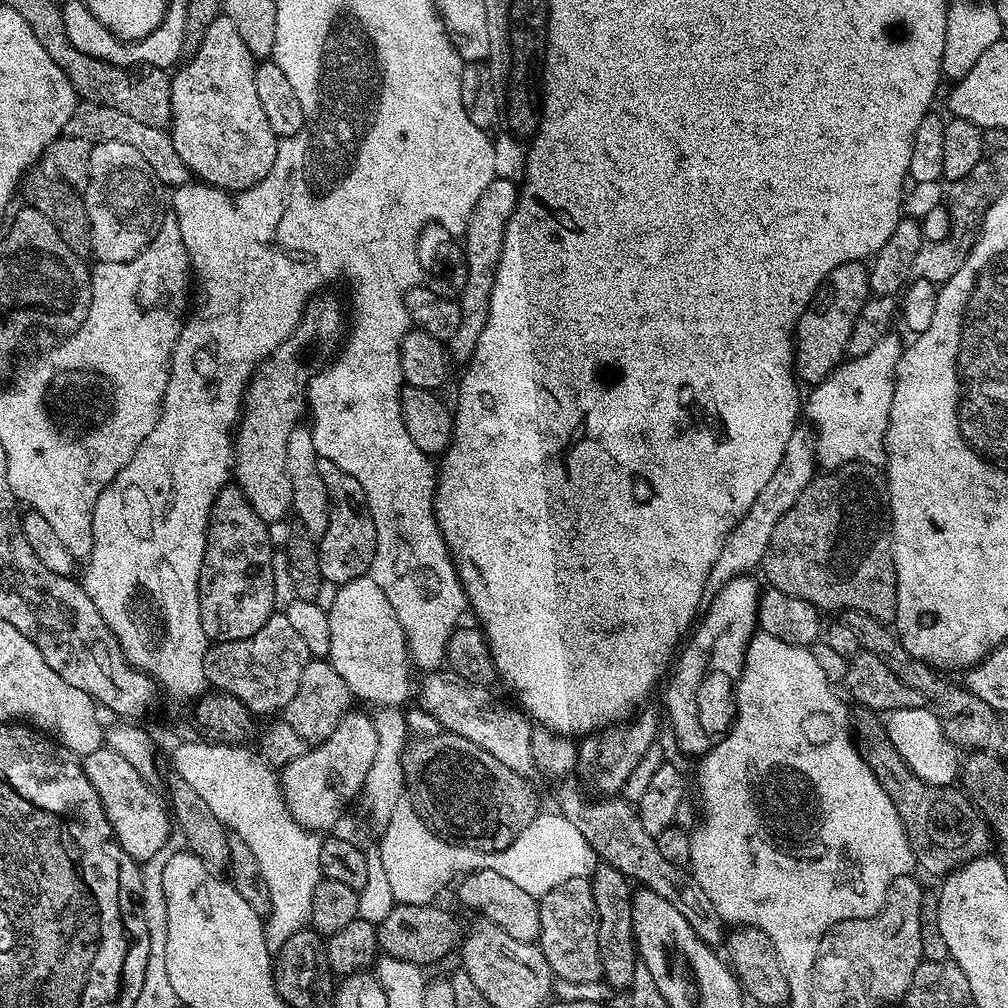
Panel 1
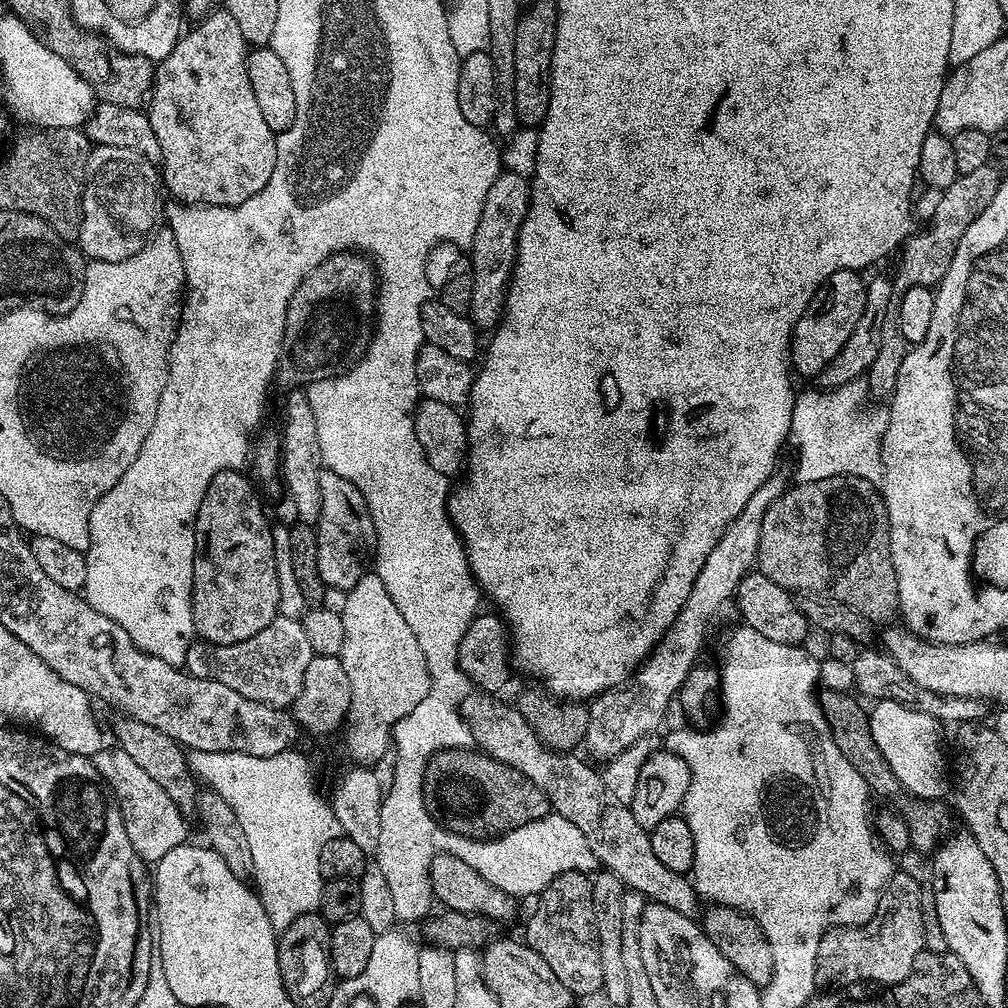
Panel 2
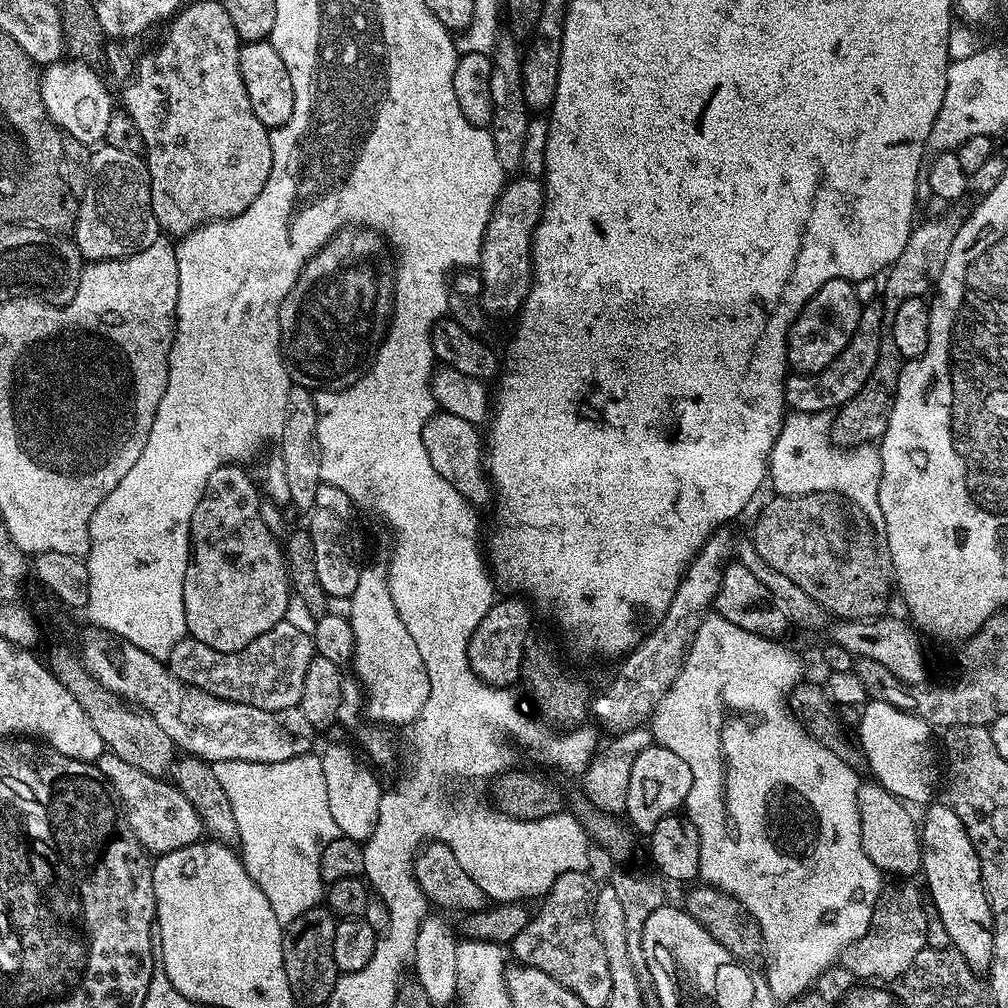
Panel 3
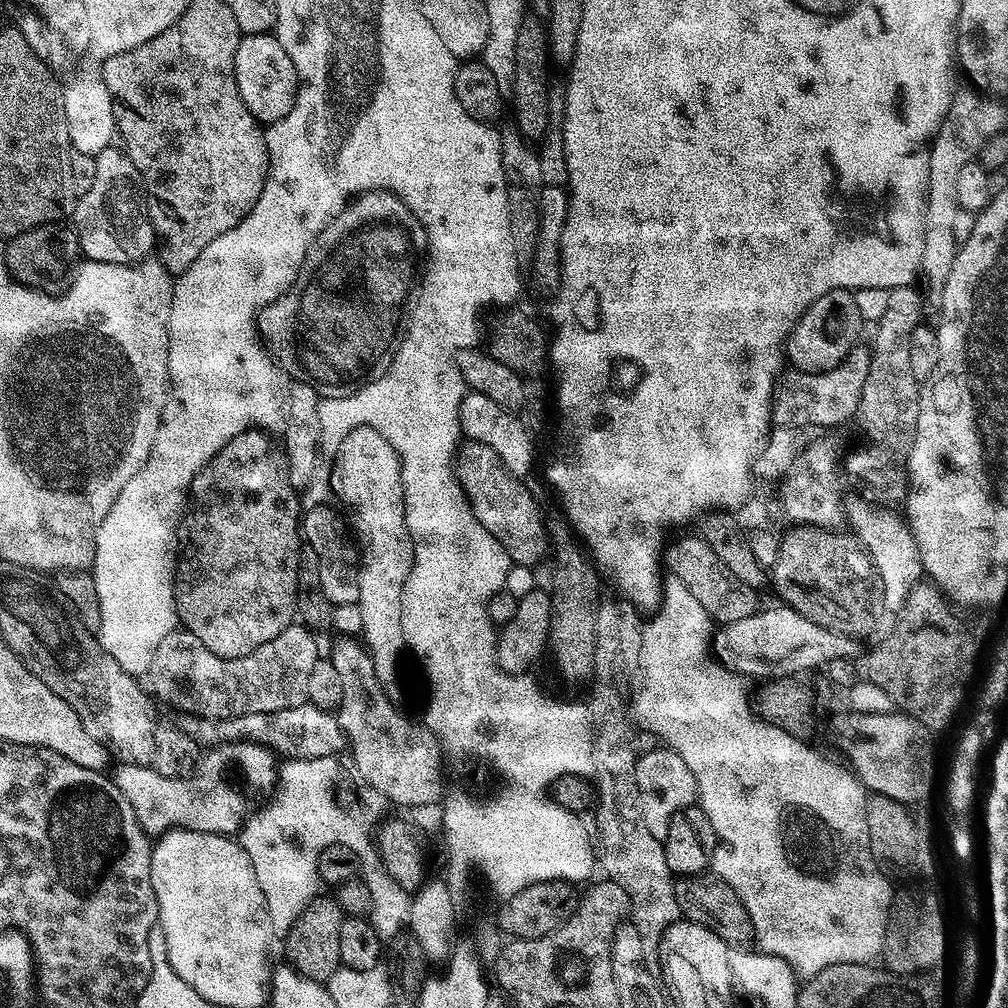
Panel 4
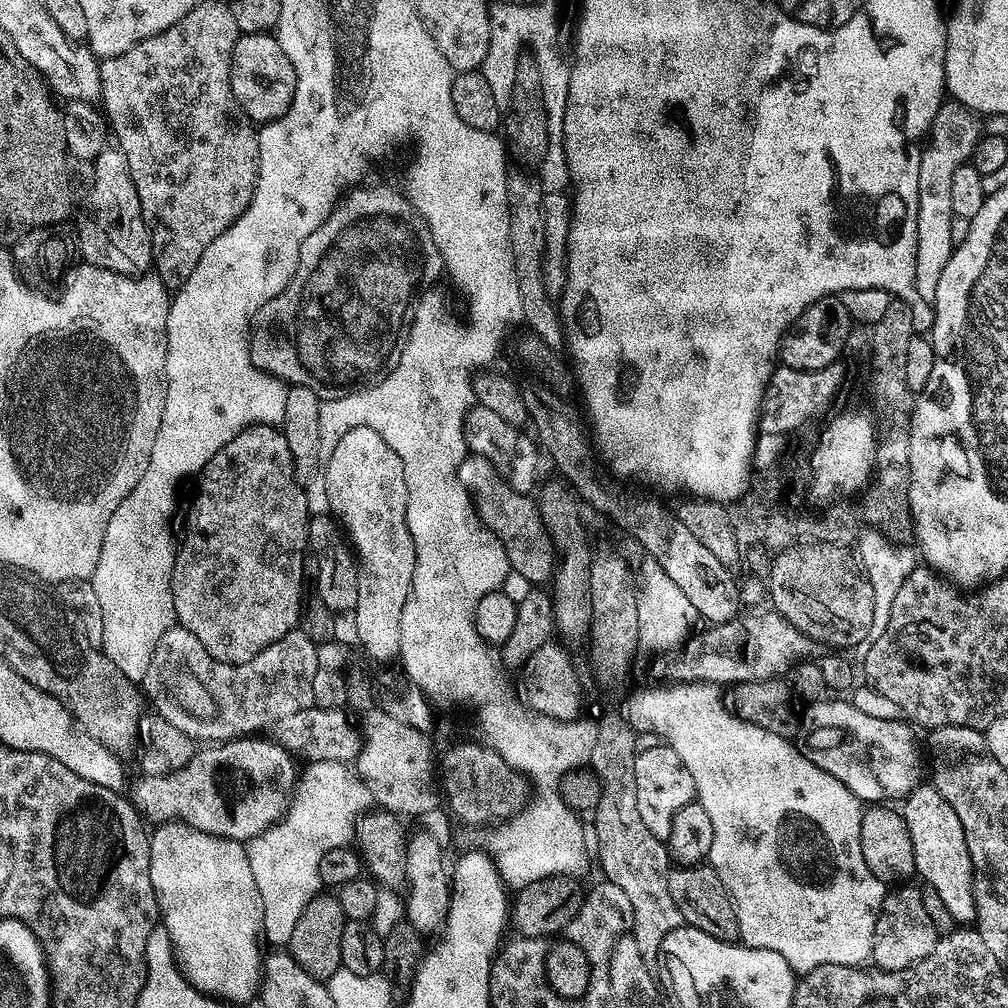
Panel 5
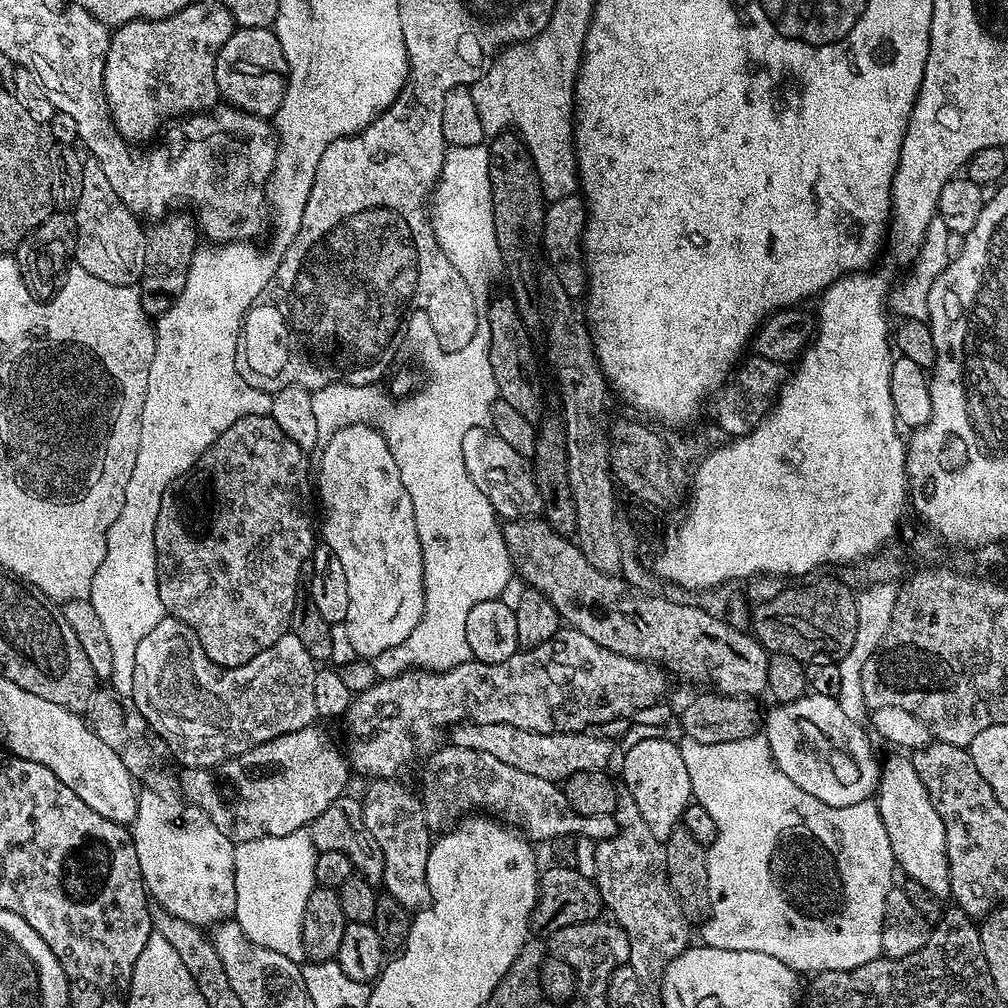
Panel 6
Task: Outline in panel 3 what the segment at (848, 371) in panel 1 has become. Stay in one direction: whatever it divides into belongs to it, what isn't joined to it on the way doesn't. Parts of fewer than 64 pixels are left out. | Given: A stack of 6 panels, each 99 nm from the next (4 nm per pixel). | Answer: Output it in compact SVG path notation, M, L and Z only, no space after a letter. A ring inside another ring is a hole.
M789 411L768 455L767 479L776 496L809 496L826 492L852 505L855 500L878 500L881 478L879 451L872 446L851 450L836 447L830 439L829 417L824 414Z

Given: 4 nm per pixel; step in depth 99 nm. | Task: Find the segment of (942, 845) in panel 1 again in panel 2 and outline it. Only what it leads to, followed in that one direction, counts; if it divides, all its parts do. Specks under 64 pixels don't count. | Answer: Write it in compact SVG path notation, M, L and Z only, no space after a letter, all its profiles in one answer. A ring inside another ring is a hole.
M824 690L819 693L818 699L820 709L824 711L824 717L828 719L828 726L832 729L832 737L838 750L842 750L846 762L850 762L850 766L854 766L854 770L862 774L862 778L868 783L869 793L876 795L877 792L878 795L885 796L886 799L896 803L895 811L908 827L909 842L913 849L917 848L920 852L928 852L927 854L935 853L945 837L949 835L948 827L952 824L953 813L950 808L948 813L948 808L944 805L945 801L943 799L921 800L905 791L875 744L869 724L869 713L859 704L861 701L855 695Z

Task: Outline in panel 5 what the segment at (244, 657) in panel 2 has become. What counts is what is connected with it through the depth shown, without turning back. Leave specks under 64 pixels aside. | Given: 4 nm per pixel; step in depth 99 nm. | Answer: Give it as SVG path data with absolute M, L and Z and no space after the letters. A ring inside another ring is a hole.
M174 626L158 638L156 648L152 651L152 668L160 679L160 688L168 695L168 700L176 708L181 708L188 716L196 720L209 720L220 727L221 737L248 738L260 734L263 728L271 729L282 718L290 718L290 714L298 714L300 710L313 707L314 674L320 669L316 643L299 630L286 633L278 642L266 646L248 663L222 664L214 660L212 655L190 634L190 630Z

